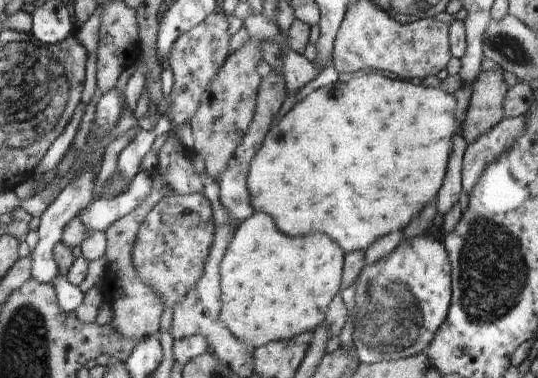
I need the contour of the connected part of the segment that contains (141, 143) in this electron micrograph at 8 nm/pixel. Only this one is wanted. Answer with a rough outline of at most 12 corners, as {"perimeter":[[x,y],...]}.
{"perimeter":[[163,114],[153,129],[138,132],[118,156],[117,168],[129,189],[155,138],[169,132]]}

